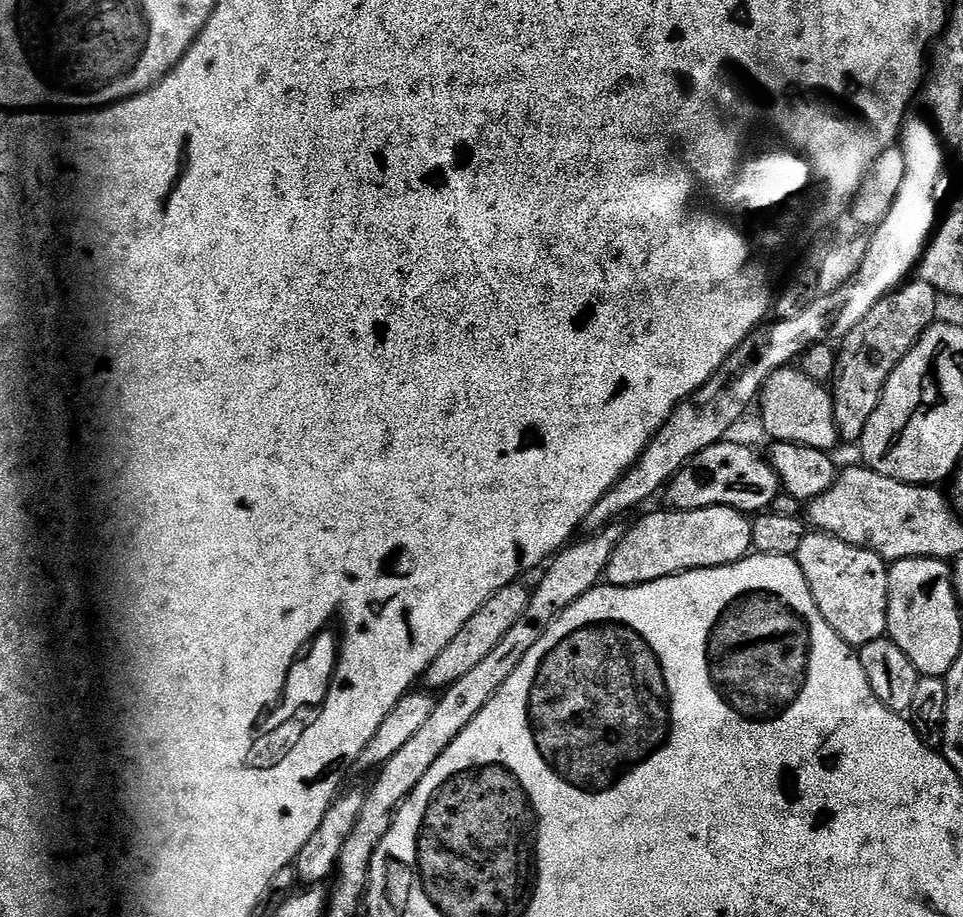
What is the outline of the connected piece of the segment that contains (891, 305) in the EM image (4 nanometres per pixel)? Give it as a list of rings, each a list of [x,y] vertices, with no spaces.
[[[919,278],[913,279],[891,292],[886,298],[882,298],[882,302],[878,302],[878,306],[874,306],[874,310],[870,310],[870,314],[866,314],[866,318],[862,318],[862,322],[858,322],[858,326],[854,326],[854,330],[850,330],[850,334],[844,337],[844,349],[841,347],[836,357],[836,378],[830,385],[834,418],[841,441],[859,442],[862,438],[866,422],[870,422],[870,414],[874,414],[890,374],[896,369],[898,362],[902,362],[905,354],[922,338],[925,330],[931,324],[937,323],[936,311],[940,308],[940,300],[942,301],[941,293],[937,292],[934,286]]]

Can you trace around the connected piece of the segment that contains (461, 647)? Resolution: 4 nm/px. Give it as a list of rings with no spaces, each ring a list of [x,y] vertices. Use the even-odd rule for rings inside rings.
[[[520,582],[502,586],[502,590],[495,592],[482,606],[482,610],[478,610],[478,614],[474,614],[474,618],[470,618],[470,622],[466,622],[462,630],[458,630],[458,638],[454,638],[454,642],[450,642],[450,646],[446,646],[446,650],[442,650],[438,658],[434,658],[426,673],[426,681],[428,680],[429,684],[427,687],[443,690],[458,682],[458,678],[470,674],[470,670],[474,670],[474,666],[484,661],[498,647],[498,642],[506,638],[506,633],[512,629],[514,622],[518,622],[518,618],[526,614],[529,595],[529,589]]]

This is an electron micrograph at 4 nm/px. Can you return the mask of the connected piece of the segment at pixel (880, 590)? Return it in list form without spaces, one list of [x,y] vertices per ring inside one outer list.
[[[815,530],[809,531],[806,538],[802,538],[802,546],[798,546],[795,557],[798,566],[802,570],[802,574],[806,578],[806,582],[810,586],[810,594],[814,594],[814,602],[818,606],[818,610],[822,614],[822,618],[826,618],[826,622],[830,622],[830,626],[834,630],[834,634],[838,634],[841,638],[854,649],[860,649],[866,646],[866,642],[874,642],[875,640],[885,639],[888,630],[888,569],[889,565],[878,554],[874,554],[865,548],[859,548],[853,544],[842,542],[838,538],[828,536],[825,532],[818,532]]]

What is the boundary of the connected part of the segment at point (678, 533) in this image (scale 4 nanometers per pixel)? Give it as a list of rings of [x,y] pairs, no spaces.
[[[703,508],[689,512],[663,510],[644,516],[625,531],[608,563],[606,580],[613,588],[649,584],[679,572],[736,564],[753,551],[752,520],[736,508]]]

